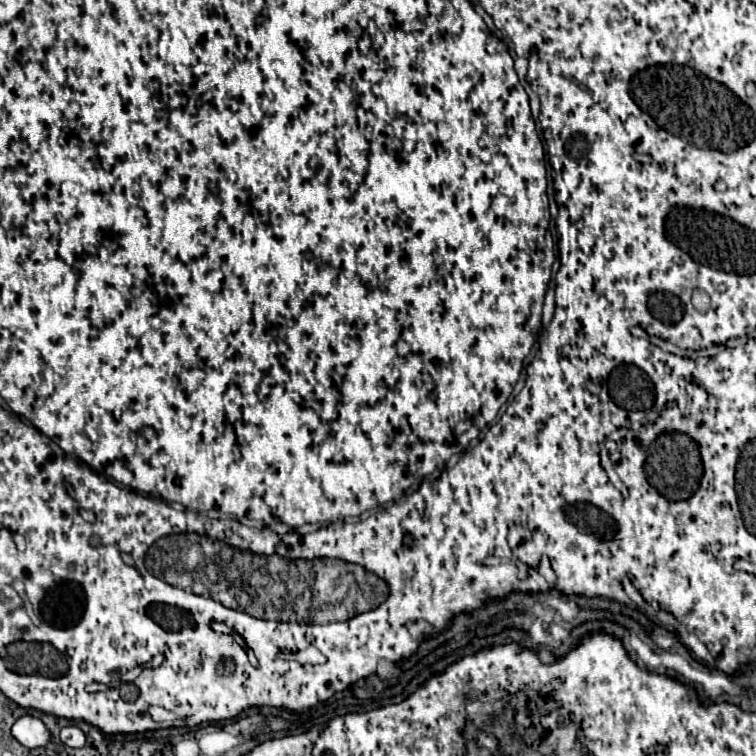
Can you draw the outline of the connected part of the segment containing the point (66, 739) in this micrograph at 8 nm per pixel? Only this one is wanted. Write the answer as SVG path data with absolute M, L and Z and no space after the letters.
M68 725L68 727L64 727L64 729L60 731L60 741L62 741L66 747L76 747L76 749L80 749L80 747L86 745L86 735L82 733L80 727Z

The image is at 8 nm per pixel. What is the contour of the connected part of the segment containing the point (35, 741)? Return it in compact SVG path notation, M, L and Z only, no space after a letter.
M22 715L12 725L12 737L31 750L34 747L44 747L50 741L50 731L38 717Z

